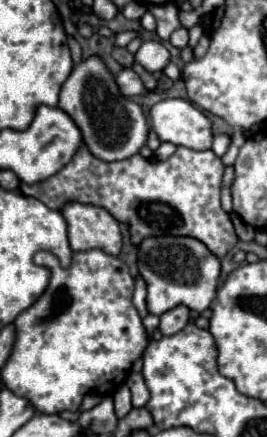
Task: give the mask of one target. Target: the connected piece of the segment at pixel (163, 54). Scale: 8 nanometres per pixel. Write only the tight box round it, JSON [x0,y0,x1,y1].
[134,41,170,73]

